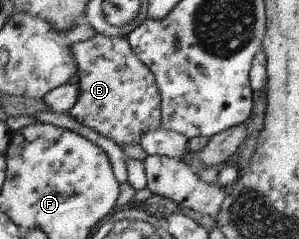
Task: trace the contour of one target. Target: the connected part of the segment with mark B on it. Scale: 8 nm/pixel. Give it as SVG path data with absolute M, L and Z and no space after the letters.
M96 34L73 44L76 69L79 71L79 96L68 115L118 145L139 144L148 132L162 125L162 94L155 74L140 61L127 36Z

